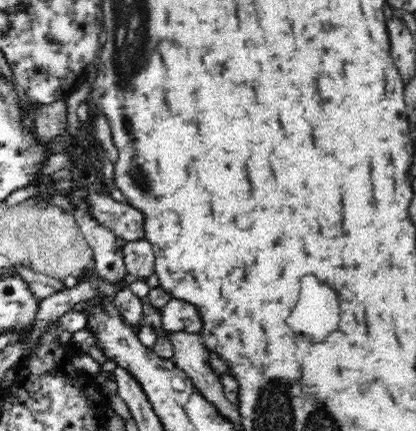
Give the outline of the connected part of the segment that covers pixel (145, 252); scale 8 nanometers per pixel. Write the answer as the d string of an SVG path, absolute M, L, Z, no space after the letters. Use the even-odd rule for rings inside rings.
M144 238L126 241L121 247L126 271L138 280L146 280L154 273L155 255L152 245Z

